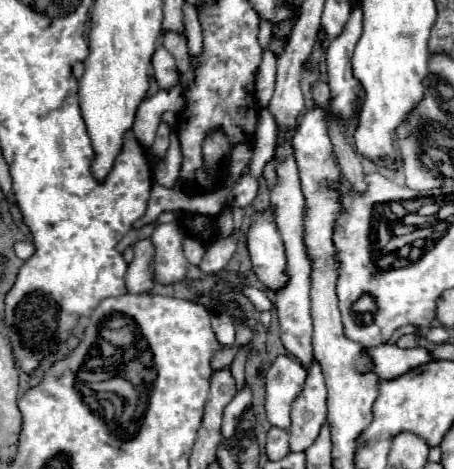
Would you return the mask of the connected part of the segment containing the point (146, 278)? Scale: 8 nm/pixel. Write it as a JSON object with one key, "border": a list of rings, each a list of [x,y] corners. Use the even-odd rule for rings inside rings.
{"border":[[[142,238],[134,244],[134,260],[128,266],[126,288],[132,294],[142,294],[152,288],[152,272],[154,272],[154,246],[150,246],[150,238]]]}

